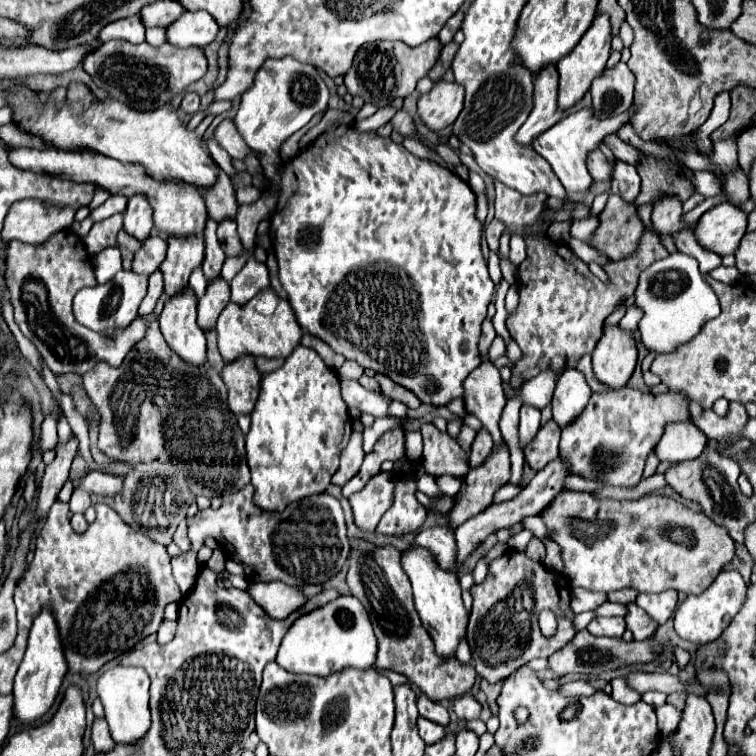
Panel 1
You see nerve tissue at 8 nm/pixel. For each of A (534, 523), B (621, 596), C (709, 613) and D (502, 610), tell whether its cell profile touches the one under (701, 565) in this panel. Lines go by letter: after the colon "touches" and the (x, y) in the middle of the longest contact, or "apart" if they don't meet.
A: touches (545, 525)
B: touches (624, 587)
C: touches (708, 586)
D: touches (567, 579)

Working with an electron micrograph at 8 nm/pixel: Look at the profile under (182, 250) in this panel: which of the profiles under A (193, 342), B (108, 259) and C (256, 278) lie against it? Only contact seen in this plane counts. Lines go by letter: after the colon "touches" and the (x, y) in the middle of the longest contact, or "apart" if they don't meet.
A: touches (178, 292)
B: apart
C: apart

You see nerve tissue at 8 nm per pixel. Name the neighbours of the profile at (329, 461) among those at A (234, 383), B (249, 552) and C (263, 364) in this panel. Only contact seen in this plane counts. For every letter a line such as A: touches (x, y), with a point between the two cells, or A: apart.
A: touches (258, 393)
B: touches (285, 507)
C: touches (274, 369)

